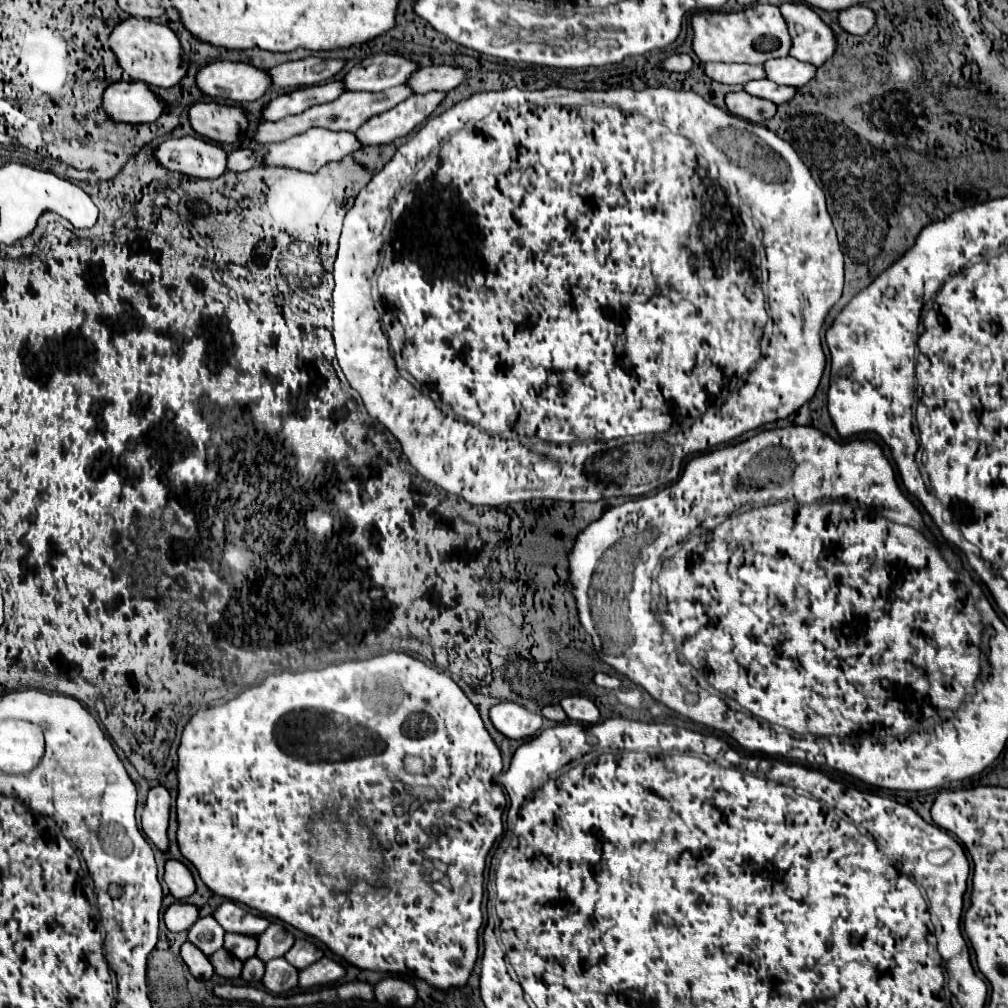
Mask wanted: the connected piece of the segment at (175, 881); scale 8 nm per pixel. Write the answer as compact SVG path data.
M168 859L166 861L166 873L164 873L164 881L170 887L170 893L176 899L186 899L196 891L196 883L194 883L194 875L188 869L186 863L178 861L178 859Z

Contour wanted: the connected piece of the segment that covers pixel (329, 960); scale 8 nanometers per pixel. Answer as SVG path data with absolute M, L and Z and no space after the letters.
M322 957L314 965L300 971L300 987L314 987L324 983L334 983L346 975L344 963L334 957Z

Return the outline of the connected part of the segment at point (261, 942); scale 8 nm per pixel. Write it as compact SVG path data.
M272 923L258 937L258 951L256 951L256 955L262 961L270 961L270 959L276 959L276 957L284 957L292 945L294 945L294 935L284 925Z

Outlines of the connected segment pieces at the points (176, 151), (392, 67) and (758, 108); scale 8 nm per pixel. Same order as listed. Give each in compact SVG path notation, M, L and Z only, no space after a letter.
M200 137L168 139L154 155L166 169L202 179L216 179L228 171L228 153L222 145Z
M378 53L362 59L344 77L346 91L384 91L406 83L416 71L418 63L398 53Z
M746 91L728 93L726 105L728 105L730 113L734 113L736 117L742 117L746 121L752 121L752 123L762 123L776 115L776 103L772 103L768 99L754 97Z

